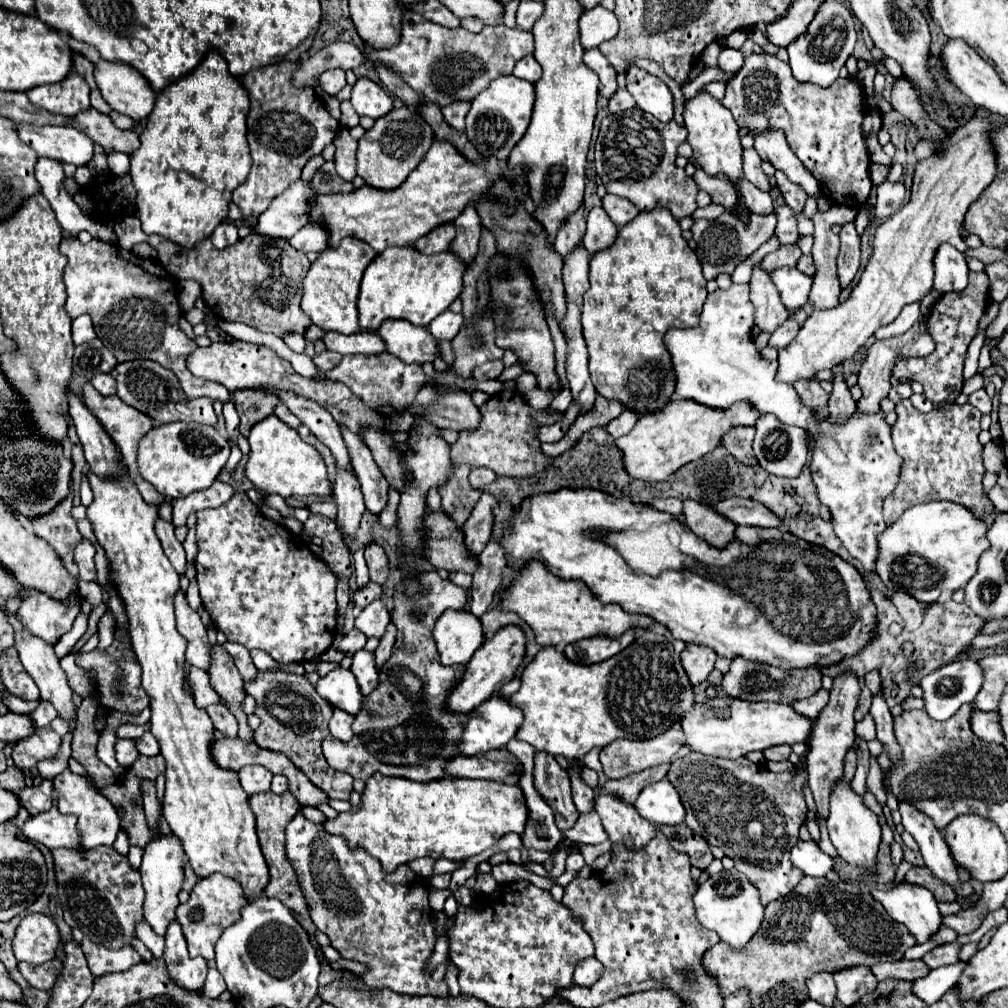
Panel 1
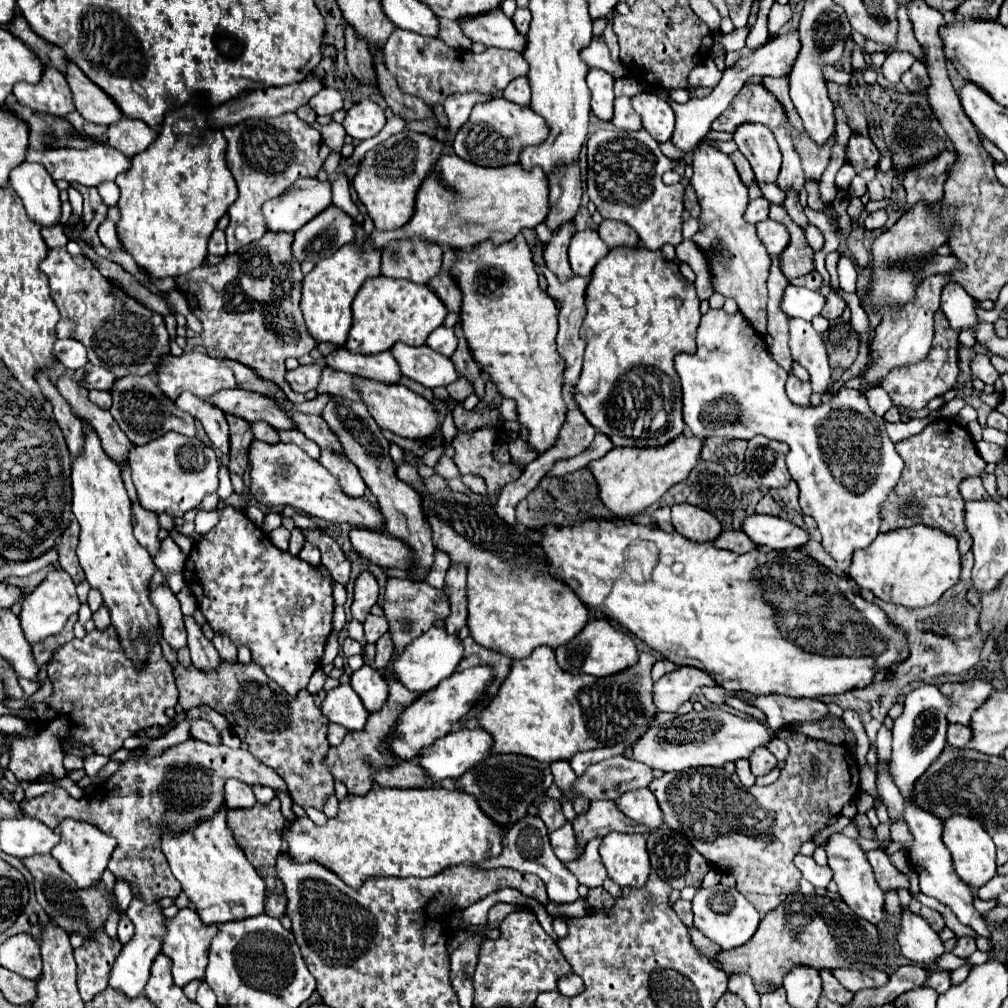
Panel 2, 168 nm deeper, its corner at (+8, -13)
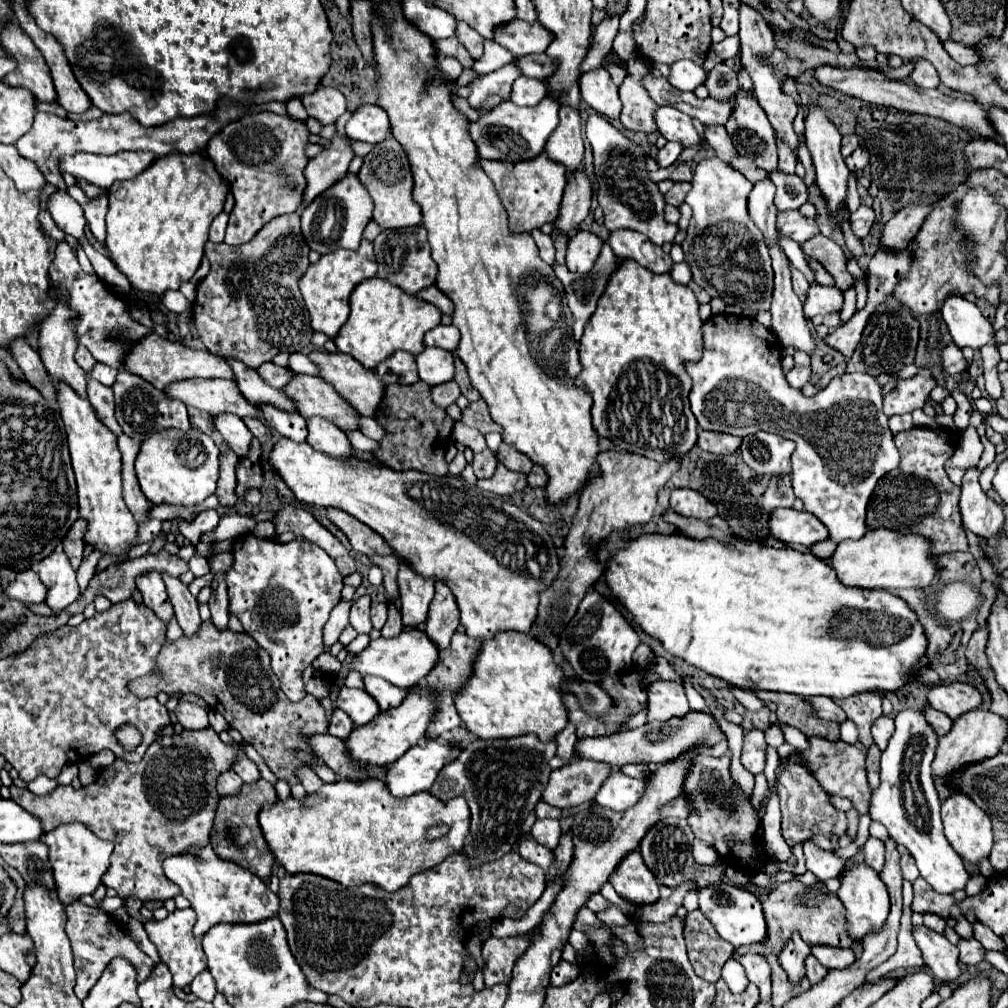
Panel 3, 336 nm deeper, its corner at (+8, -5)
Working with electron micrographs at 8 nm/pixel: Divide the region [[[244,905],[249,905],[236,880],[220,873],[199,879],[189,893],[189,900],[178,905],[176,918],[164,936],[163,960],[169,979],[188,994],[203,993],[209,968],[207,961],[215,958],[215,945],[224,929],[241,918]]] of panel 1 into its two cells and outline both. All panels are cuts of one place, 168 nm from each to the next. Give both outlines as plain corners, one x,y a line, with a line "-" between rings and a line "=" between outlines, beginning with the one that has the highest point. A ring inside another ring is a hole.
220,873
199,879
189,893
189,900
178,905
176,918
180,923
181,932
190,957
201,957
203,960
215,958
215,945
224,929
241,918
244,905
249,905
245,899
243,889
236,880
=
173,920
168,925
164,940
161,960
164,962
169,979
172,979
172,983
187,991
188,994
203,993
209,971
207,960
189,956
184,934
182,934
180,923
177,920

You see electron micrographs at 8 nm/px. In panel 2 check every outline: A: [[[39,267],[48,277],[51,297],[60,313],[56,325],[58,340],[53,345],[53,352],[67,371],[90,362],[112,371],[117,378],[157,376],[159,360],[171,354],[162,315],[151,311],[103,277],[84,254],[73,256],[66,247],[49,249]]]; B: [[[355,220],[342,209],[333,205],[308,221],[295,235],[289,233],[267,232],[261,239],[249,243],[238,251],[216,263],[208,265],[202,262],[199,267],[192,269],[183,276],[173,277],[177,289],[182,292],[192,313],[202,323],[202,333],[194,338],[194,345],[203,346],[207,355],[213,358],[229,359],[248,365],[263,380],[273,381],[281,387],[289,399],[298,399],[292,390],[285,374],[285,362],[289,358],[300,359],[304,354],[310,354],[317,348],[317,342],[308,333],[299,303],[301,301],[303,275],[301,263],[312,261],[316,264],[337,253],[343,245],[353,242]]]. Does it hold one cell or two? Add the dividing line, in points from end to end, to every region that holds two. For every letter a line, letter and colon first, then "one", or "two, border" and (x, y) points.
A: two, border (58, 338), (71, 337), (79, 341), (86, 350), (88, 361)
B: two, border (293, 235), (290, 251), (300, 264)

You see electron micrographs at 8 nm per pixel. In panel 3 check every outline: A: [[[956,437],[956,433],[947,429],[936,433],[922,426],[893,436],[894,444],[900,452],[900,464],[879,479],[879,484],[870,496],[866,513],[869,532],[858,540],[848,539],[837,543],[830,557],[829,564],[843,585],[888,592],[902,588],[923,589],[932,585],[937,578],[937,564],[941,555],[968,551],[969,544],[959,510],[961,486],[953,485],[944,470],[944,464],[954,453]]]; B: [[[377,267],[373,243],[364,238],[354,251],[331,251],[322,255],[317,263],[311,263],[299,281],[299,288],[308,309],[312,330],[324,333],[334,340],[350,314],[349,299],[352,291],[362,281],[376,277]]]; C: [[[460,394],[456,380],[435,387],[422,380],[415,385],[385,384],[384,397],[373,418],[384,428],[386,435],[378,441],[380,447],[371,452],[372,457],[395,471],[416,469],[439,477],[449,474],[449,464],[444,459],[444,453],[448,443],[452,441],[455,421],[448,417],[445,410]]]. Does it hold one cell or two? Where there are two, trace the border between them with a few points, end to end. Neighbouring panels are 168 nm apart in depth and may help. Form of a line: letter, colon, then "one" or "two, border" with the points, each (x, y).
A: two, border (869, 531), (883, 527), (923, 536), (929, 542), (929, 551), (939, 557)
B: one
C: two, border (431, 387), (431, 400), (444, 410)

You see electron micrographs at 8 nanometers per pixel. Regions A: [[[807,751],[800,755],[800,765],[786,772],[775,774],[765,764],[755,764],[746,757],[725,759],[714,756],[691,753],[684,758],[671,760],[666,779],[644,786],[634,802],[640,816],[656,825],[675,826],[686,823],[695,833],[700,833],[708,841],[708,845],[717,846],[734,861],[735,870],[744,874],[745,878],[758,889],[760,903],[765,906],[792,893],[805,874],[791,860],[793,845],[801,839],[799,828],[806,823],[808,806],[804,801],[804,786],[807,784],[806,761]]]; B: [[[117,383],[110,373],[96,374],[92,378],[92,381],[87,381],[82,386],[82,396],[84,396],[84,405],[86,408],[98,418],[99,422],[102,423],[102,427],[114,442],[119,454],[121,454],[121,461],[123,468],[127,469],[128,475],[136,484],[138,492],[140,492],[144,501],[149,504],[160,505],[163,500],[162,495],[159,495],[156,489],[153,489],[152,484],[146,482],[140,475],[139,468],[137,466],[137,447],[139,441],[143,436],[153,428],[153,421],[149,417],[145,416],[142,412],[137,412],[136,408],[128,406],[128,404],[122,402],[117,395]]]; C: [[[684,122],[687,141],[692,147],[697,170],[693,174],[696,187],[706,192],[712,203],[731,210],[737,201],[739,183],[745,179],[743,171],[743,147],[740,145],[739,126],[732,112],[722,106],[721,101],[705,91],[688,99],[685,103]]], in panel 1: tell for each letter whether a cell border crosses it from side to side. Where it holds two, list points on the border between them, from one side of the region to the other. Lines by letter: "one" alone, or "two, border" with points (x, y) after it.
A: two, border (666, 778), (677, 792), (680, 803), (684, 808), (684, 822)
B: two, border (91, 381), (102, 394), (116, 395)
C: two, border (697, 167), (710, 175), (722, 174), (737, 189)

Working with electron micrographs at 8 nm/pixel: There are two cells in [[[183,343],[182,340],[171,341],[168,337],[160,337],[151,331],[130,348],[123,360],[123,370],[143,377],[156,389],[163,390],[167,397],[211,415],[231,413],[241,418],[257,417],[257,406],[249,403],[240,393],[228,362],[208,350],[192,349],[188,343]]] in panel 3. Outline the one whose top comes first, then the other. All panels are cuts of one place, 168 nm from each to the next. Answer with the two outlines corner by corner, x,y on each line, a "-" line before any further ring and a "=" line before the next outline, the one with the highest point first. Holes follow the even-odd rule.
151,331
143,340
137,341
130,348
123,360
123,370
143,377
144,381
151,383
156,389
165,390
175,381
183,380
213,380
214,378
233,379
234,374
228,362
221,356
213,355
208,350
196,350
184,341
171,341
=
233,379
175,381
163,390
164,394
211,415
231,413
241,418
257,417
257,406
249,403
240,393

